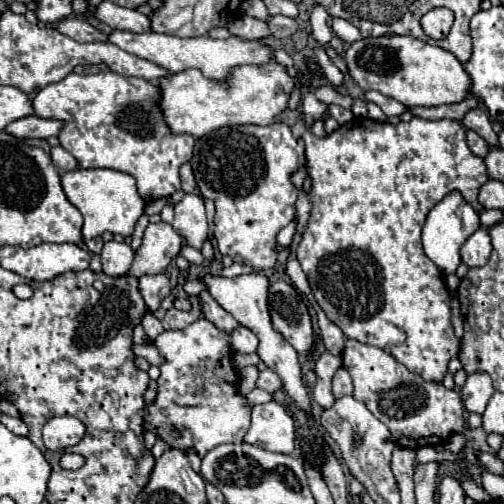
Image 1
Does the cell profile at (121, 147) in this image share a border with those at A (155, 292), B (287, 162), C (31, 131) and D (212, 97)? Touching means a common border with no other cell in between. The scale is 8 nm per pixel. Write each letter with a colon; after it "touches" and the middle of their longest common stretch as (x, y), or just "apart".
A: apart
B: touches (192, 150)
C: touches (51, 117)
D: touches (163, 116)

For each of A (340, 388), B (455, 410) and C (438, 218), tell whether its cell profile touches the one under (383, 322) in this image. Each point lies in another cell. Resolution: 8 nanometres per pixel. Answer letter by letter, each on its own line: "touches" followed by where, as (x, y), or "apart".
A: apart
B: touches (395, 359)
C: touches (425, 220)

